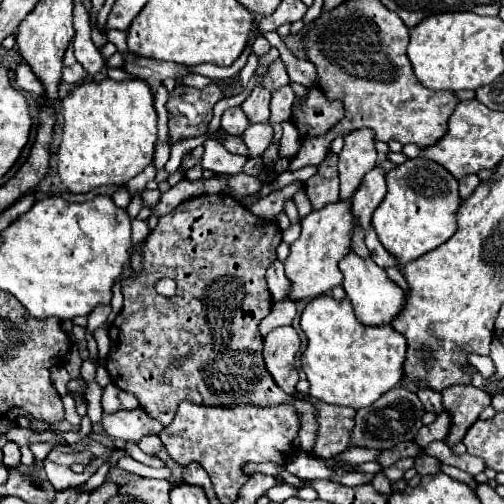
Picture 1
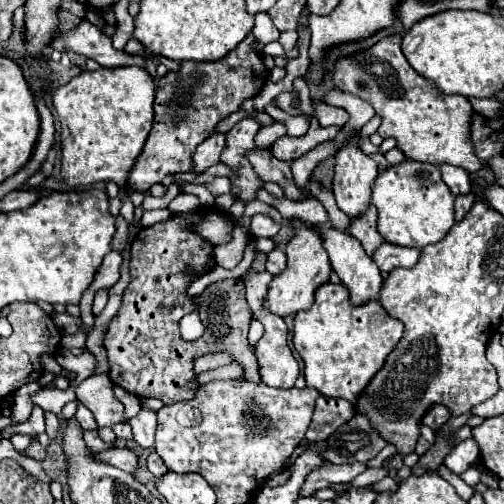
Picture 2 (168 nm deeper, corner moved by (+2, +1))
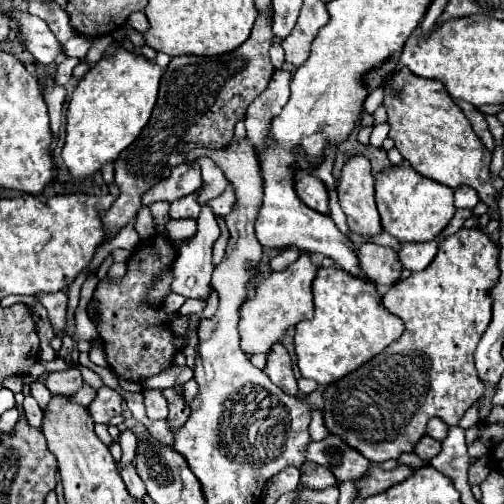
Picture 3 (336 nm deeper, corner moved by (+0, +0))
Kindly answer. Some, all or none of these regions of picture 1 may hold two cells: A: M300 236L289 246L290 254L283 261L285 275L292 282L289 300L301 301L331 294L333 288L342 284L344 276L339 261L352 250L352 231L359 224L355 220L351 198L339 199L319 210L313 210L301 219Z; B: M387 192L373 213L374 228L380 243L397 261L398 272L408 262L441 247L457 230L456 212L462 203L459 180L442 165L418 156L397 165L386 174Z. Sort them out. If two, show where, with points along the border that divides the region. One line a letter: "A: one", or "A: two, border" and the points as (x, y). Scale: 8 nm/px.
A: one
B: one

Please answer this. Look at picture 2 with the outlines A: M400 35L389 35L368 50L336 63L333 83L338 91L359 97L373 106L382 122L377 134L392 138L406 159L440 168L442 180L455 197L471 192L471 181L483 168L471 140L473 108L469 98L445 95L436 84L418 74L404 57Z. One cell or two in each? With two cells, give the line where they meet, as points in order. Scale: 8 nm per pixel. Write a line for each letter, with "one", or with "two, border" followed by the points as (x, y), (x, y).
A: two, border (438, 166), (448, 163), (462, 167), (473, 176)

